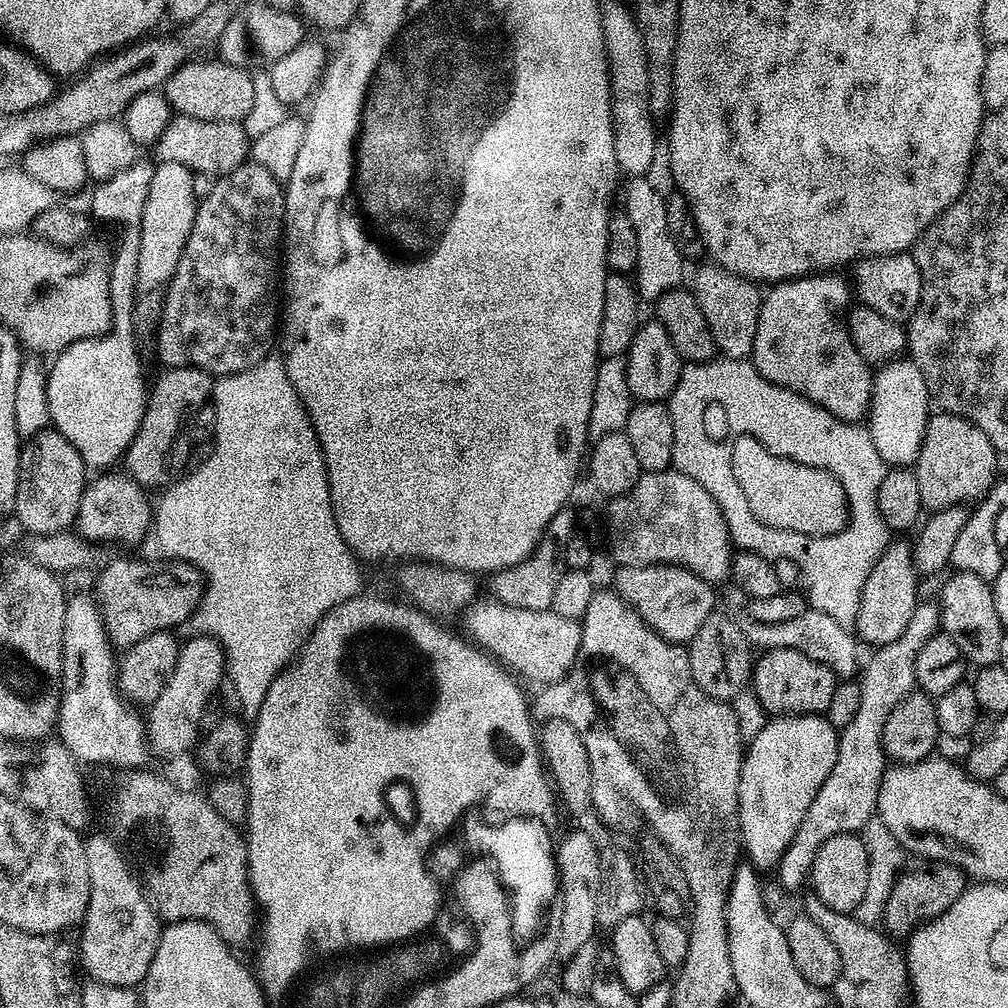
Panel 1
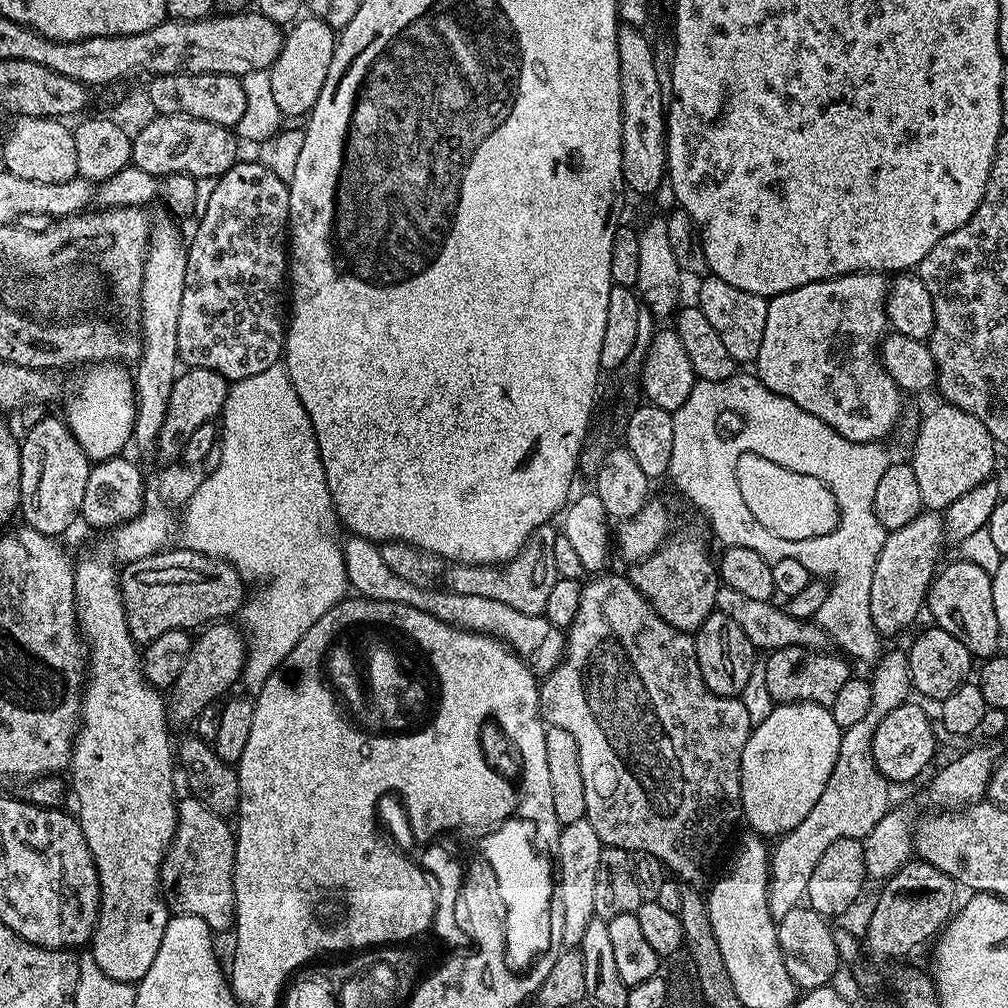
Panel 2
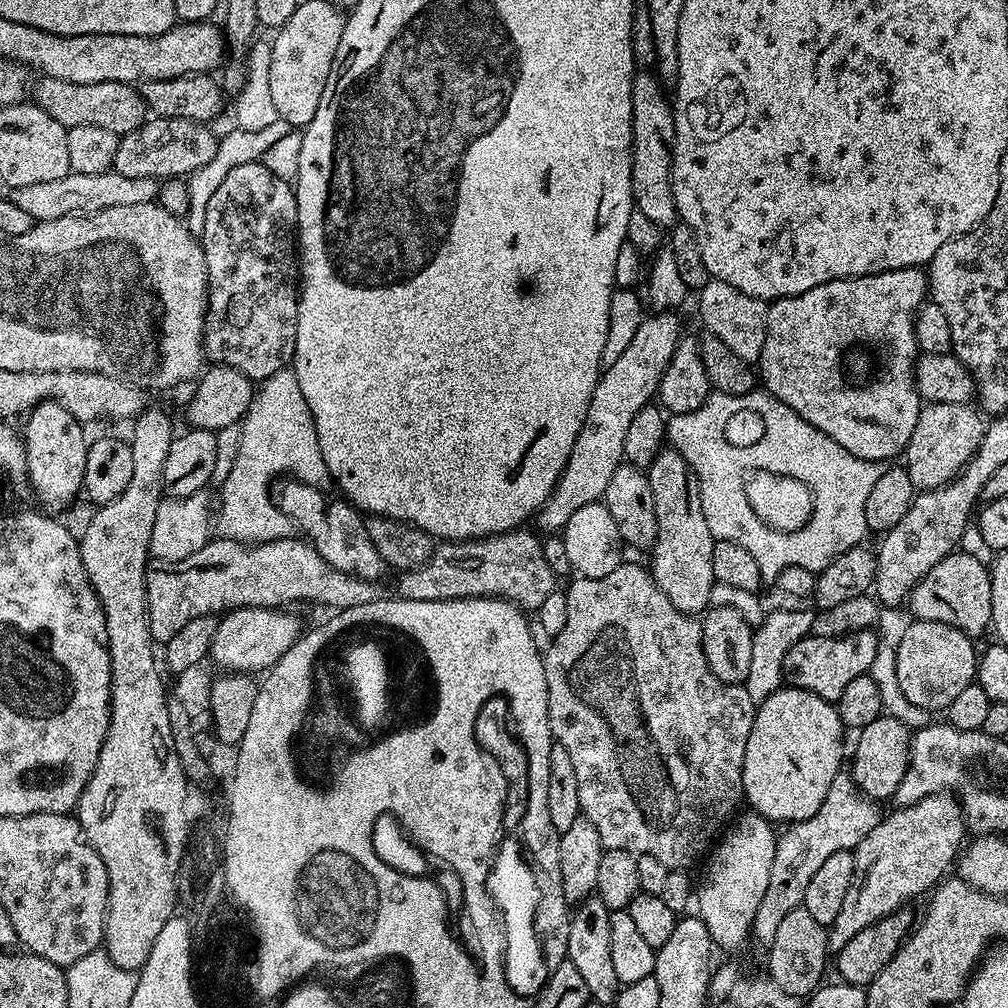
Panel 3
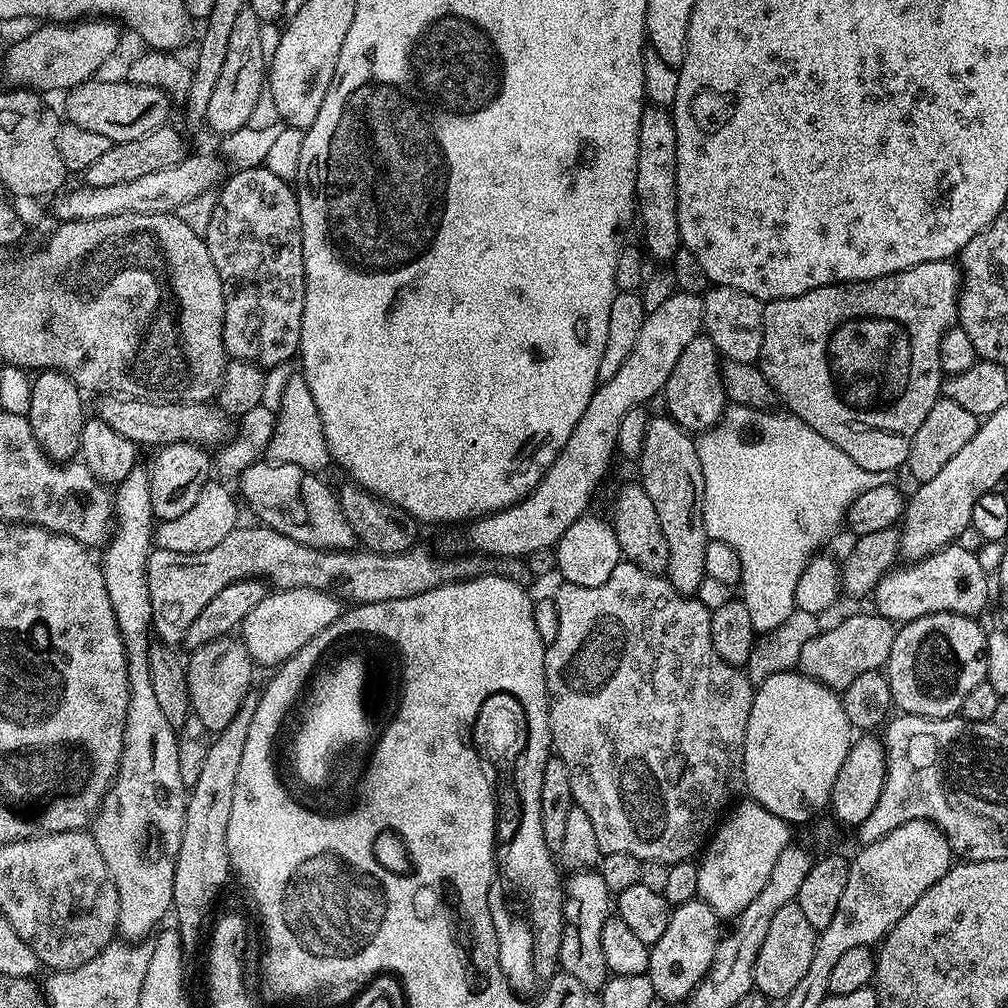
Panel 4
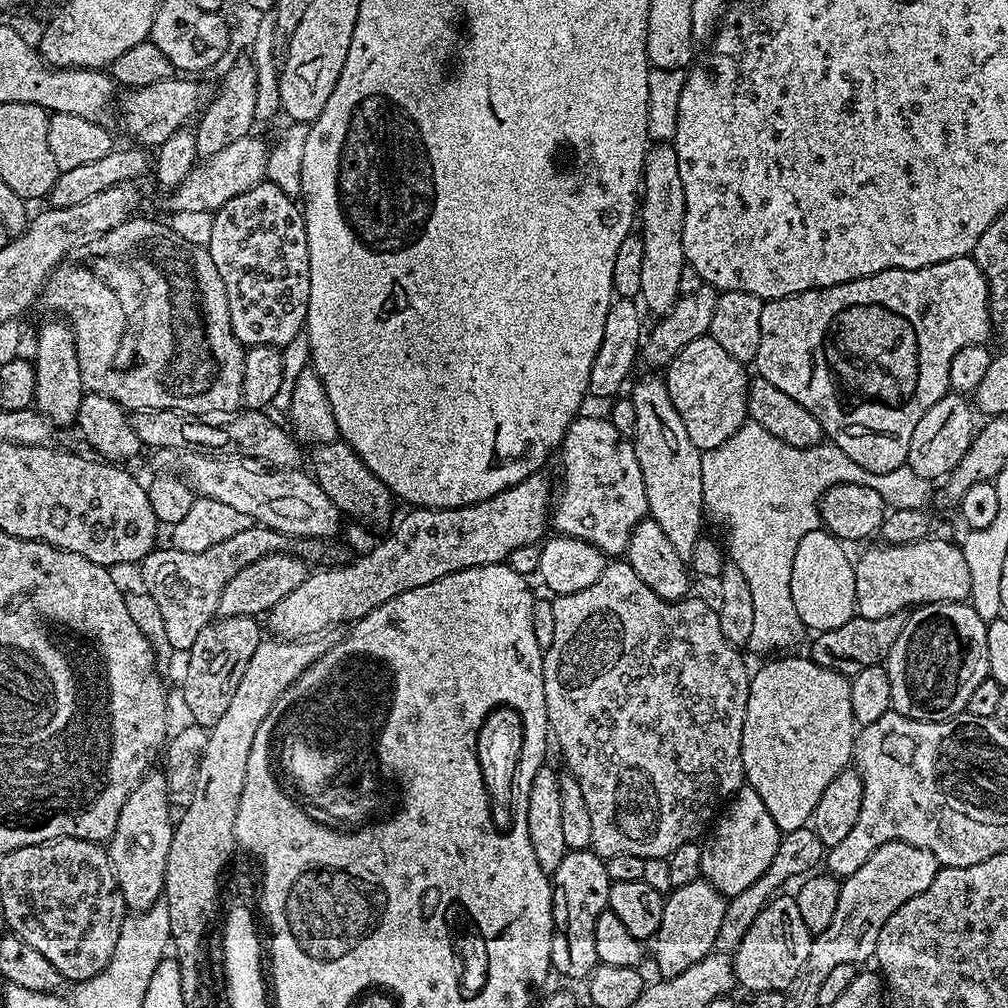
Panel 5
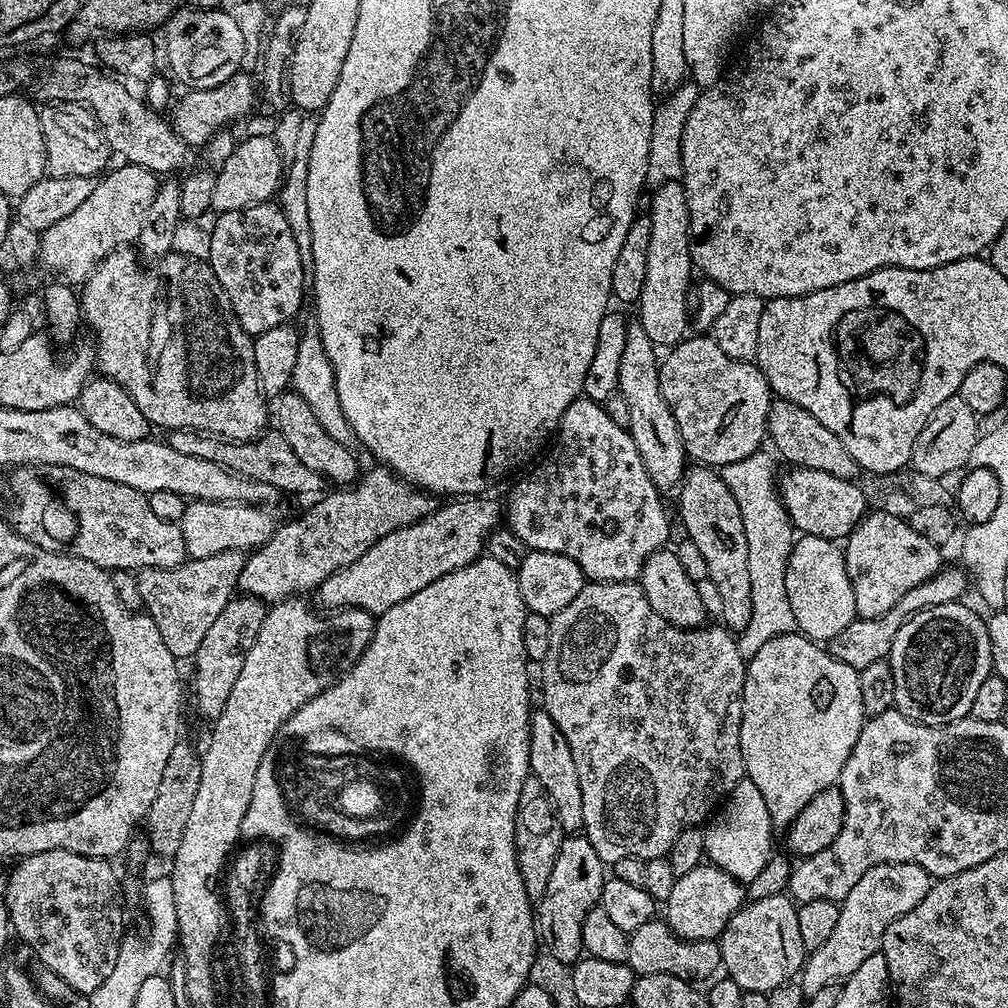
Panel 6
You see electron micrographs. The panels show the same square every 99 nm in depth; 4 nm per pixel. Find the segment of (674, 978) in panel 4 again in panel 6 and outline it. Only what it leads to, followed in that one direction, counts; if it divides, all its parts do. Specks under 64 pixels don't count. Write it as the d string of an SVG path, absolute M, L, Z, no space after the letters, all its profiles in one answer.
M705 862L694 870L676 877L674 891L662 908L662 916L668 928L684 940L715 941L724 933L726 922L746 903L746 888L726 870Z

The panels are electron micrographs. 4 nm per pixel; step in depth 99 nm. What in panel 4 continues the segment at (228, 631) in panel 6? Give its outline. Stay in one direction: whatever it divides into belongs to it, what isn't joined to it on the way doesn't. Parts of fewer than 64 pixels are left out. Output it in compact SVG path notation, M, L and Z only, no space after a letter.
M232 634L206 642L206 646L201 648L191 649L189 656L192 657L187 657L186 667L191 715L202 718L202 726L206 726L208 733L219 734L230 726L230 722L234 722L245 700L249 699L248 687L252 684L254 661L243 640Z

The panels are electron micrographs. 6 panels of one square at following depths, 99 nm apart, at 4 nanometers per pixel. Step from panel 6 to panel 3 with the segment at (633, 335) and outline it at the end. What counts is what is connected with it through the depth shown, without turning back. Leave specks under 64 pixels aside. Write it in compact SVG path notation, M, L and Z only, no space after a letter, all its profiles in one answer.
M671 446L661 448L646 471L654 494L654 514L658 518L658 534L650 549L650 571L654 582L678 610L689 614L703 613L711 605L711 588L717 584L714 566L710 566L717 539L710 534L706 514L702 514L696 475Z

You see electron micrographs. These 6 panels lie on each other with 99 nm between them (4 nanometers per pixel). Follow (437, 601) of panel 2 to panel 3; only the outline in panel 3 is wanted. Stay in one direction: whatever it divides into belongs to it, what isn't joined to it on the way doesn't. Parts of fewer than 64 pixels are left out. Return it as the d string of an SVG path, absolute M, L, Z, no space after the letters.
M284 478L279 481L279 484L274 492L276 505L299 531L301 528L305 532L303 535L306 537L307 543L315 548L316 553L327 564L334 566L334 570L342 570L346 574L363 580L383 581L386 565L382 554L378 554L378 550L374 550L374 542L370 542L370 534L366 534L365 517L359 508L353 508L343 498L328 501L321 489L303 484L301 480Z

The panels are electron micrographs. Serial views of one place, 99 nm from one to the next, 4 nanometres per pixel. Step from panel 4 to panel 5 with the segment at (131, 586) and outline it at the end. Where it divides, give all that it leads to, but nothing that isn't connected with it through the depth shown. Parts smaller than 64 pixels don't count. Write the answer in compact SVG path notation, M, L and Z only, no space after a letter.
M149 771L134 786L130 798L126 798L126 806L118 814L118 826L114 826L114 834L106 844L122 898L132 912L144 912L164 895L166 858L170 854L173 827L174 812L168 803L166 778L163 771Z

